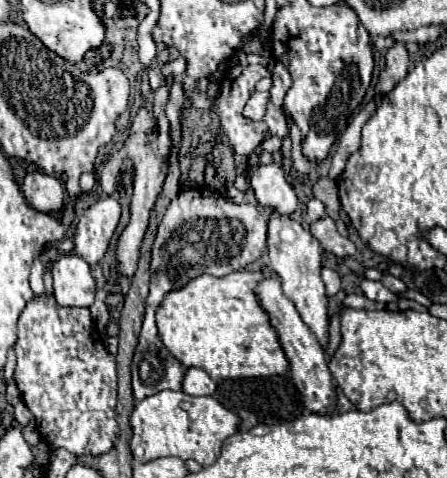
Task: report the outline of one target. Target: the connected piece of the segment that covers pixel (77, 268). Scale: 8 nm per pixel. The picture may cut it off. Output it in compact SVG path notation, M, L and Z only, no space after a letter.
M77 255L61 257L53 269L53 295L63 307L91 307L95 299L95 279L89 265Z

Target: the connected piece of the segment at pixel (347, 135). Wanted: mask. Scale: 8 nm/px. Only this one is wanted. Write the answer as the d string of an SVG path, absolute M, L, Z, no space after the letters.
M371 101L369 105L365 105L359 111L359 115L347 125L343 135L339 137L337 149L335 149L333 159L331 159L331 169L329 169L331 179L337 179L341 175L341 171L343 171L343 167L347 163L347 157L359 149L359 145L361 145L361 127L375 113L375 107L377 107L377 101Z

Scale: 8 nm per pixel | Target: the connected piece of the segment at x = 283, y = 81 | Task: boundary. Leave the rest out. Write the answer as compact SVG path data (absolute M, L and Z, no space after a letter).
M276 62L273 70L271 71L272 76L272 88L270 90L271 100L275 107L285 114L283 106L284 97L286 91L292 85L292 79L289 72L282 65L281 62Z

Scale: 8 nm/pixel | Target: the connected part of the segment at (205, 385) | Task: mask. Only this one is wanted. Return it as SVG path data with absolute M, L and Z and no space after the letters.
M189 367L183 377L183 391L187 395L213 395L215 381L203 369Z

